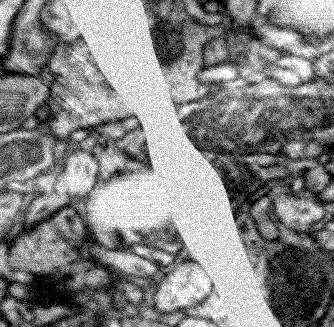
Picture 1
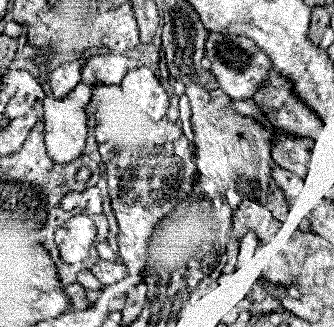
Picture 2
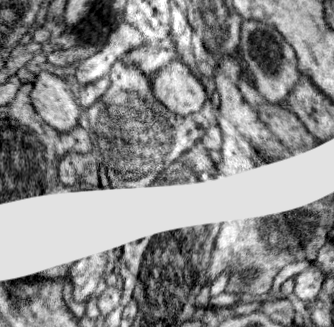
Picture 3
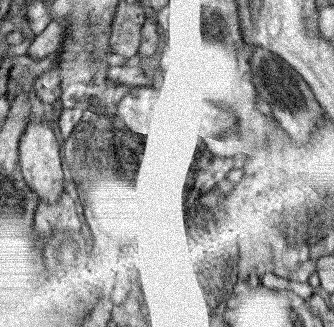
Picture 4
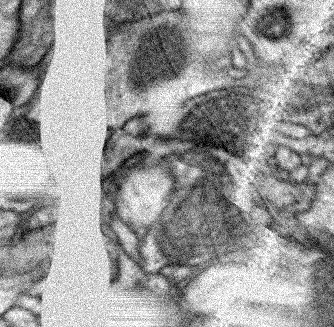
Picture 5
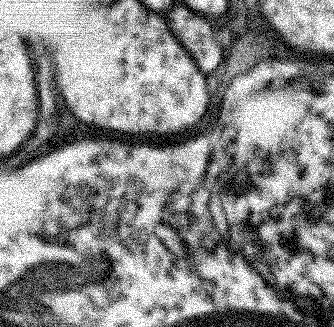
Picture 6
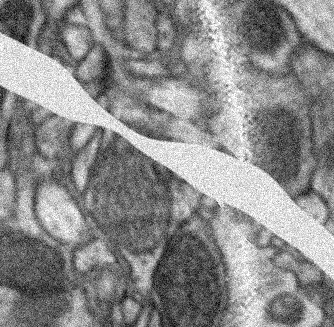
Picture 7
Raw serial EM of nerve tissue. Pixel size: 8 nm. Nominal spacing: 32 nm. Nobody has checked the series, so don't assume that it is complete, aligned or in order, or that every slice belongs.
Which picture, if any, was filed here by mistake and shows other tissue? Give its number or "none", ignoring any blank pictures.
6

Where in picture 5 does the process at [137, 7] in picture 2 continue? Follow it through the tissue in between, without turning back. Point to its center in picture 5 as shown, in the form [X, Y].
[48, 214]

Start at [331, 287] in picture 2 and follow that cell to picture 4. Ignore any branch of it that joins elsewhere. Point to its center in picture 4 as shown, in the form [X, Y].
[333, 273]

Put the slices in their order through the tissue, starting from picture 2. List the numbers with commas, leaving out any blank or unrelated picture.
2, 1, 3, 5, 7, 4

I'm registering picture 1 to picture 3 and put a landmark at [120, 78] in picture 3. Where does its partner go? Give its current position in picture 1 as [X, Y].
[126, 239]

